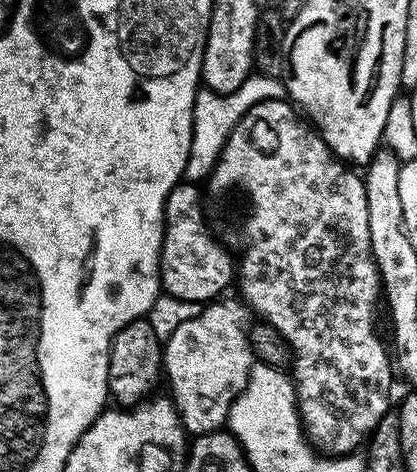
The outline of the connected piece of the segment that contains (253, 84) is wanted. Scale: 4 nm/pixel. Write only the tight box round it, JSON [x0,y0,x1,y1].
[183,71,285,183]

